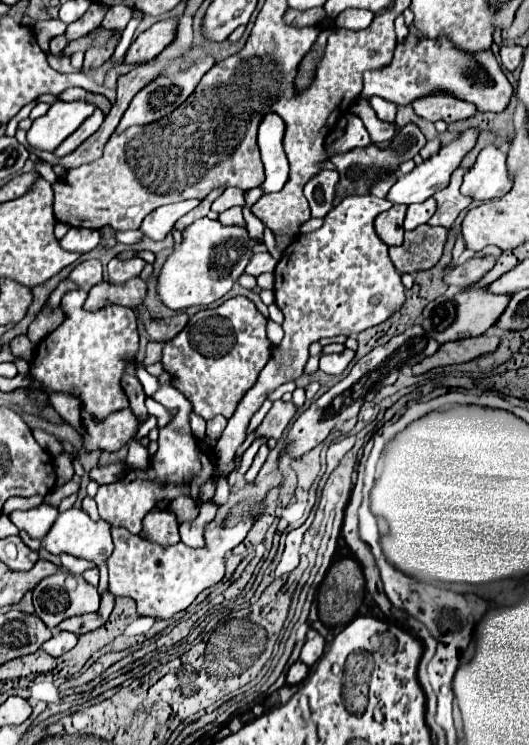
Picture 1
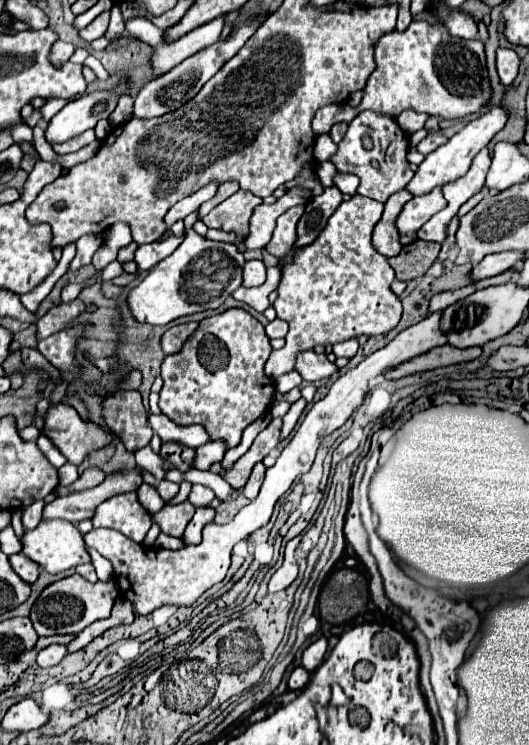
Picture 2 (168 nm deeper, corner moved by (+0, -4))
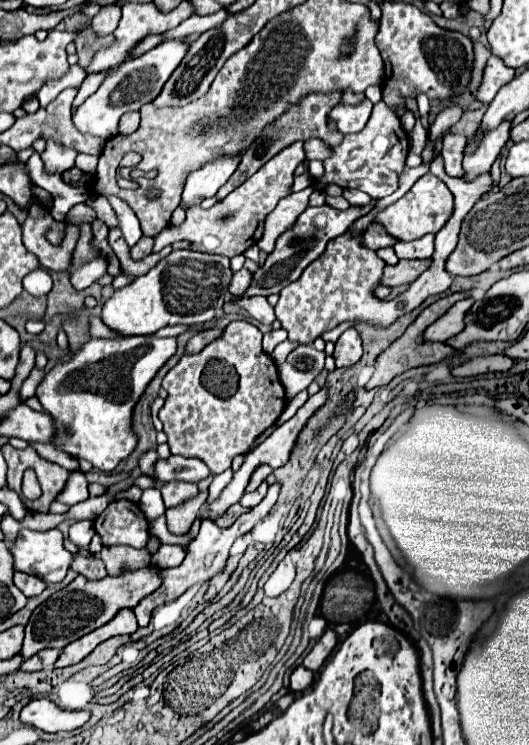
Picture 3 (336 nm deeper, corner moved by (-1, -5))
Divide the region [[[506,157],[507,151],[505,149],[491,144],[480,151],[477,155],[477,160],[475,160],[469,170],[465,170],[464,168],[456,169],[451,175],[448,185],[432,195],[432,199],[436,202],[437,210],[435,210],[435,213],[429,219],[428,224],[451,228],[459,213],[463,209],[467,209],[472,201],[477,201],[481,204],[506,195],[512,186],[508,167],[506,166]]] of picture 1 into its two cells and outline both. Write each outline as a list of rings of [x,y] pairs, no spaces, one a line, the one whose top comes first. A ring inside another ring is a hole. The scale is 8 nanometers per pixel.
[[[488,145],[477,155],[477,160],[466,170],[460,191],[479,204],[499,199],[511,190],[512,181],[506,166],[507,151]]]
[[[464,168],[456,169],[451,175],[448,185],[432,195],[432,199],[436,202],[437,210],[429,219],[428,224],[451,228],[459,213],[471,205],[472,199],[462,195],[460,191],[465,173]]]

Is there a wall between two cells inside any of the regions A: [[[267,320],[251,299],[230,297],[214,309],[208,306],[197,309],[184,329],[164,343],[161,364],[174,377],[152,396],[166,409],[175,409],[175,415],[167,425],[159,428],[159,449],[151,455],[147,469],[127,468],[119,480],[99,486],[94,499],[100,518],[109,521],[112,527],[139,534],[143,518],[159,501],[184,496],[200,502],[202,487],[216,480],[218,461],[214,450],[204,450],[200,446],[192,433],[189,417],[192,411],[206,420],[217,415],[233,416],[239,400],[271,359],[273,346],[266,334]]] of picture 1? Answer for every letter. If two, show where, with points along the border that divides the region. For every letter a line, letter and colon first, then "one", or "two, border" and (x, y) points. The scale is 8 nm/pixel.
A: two, border (170, 382), (191, 403), (192, 410)

